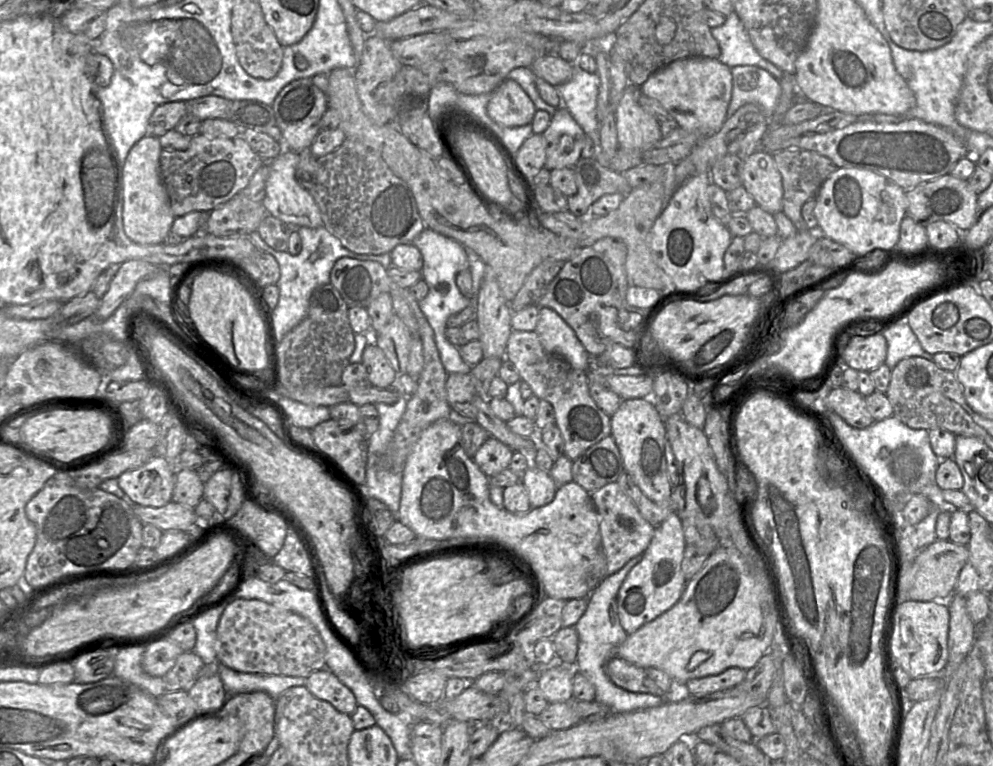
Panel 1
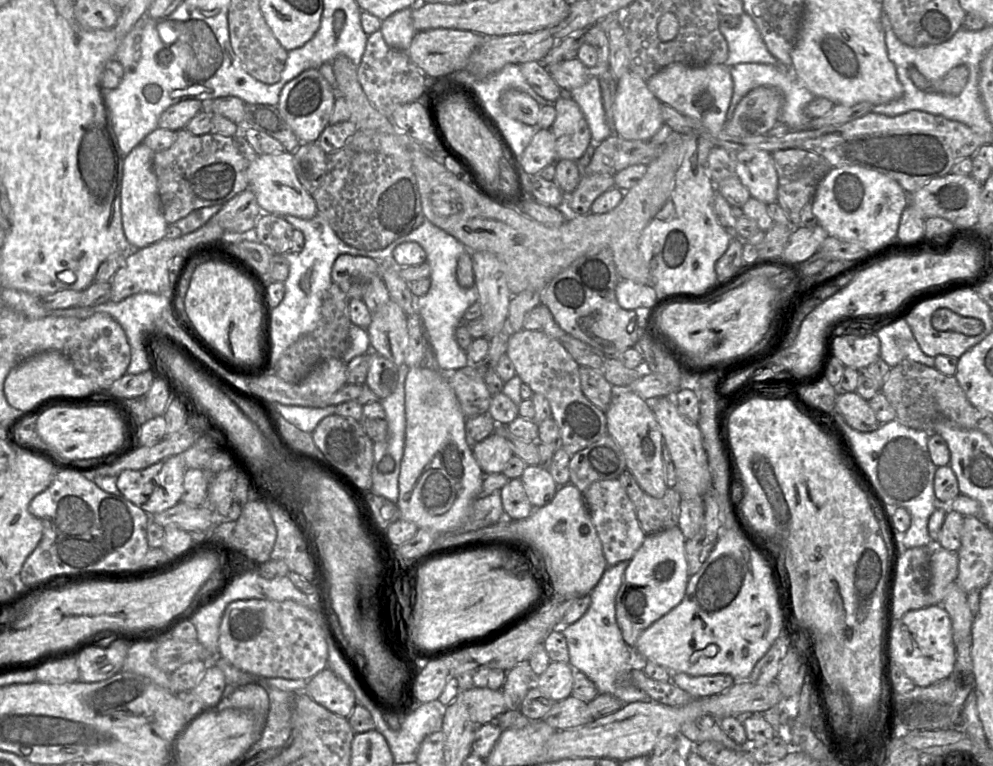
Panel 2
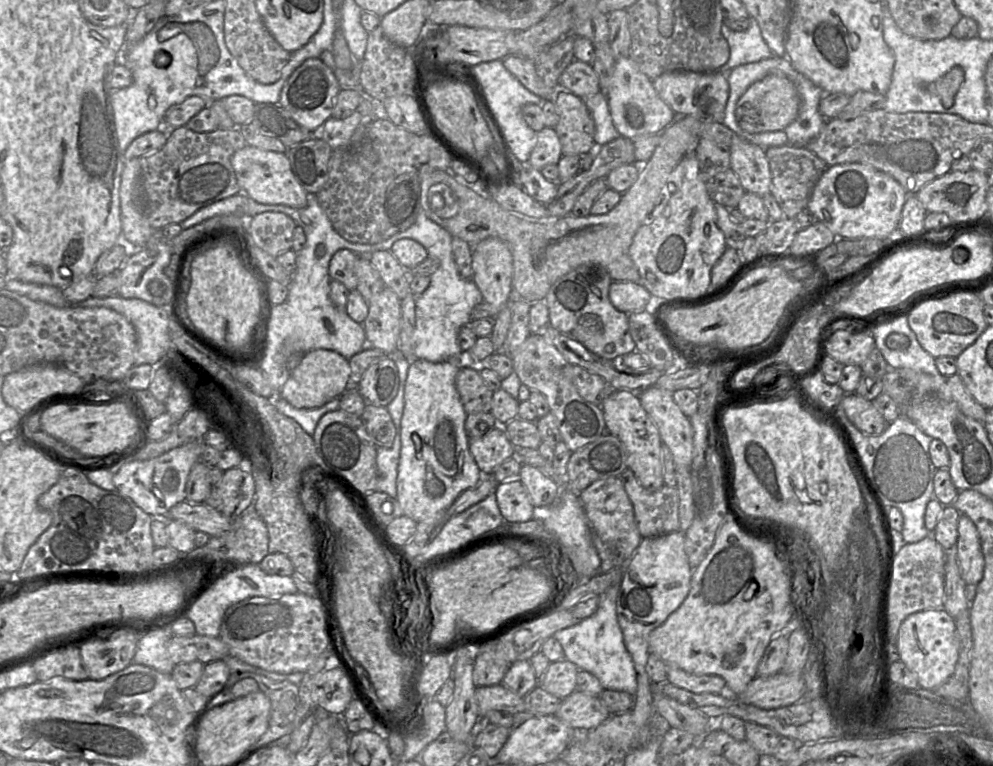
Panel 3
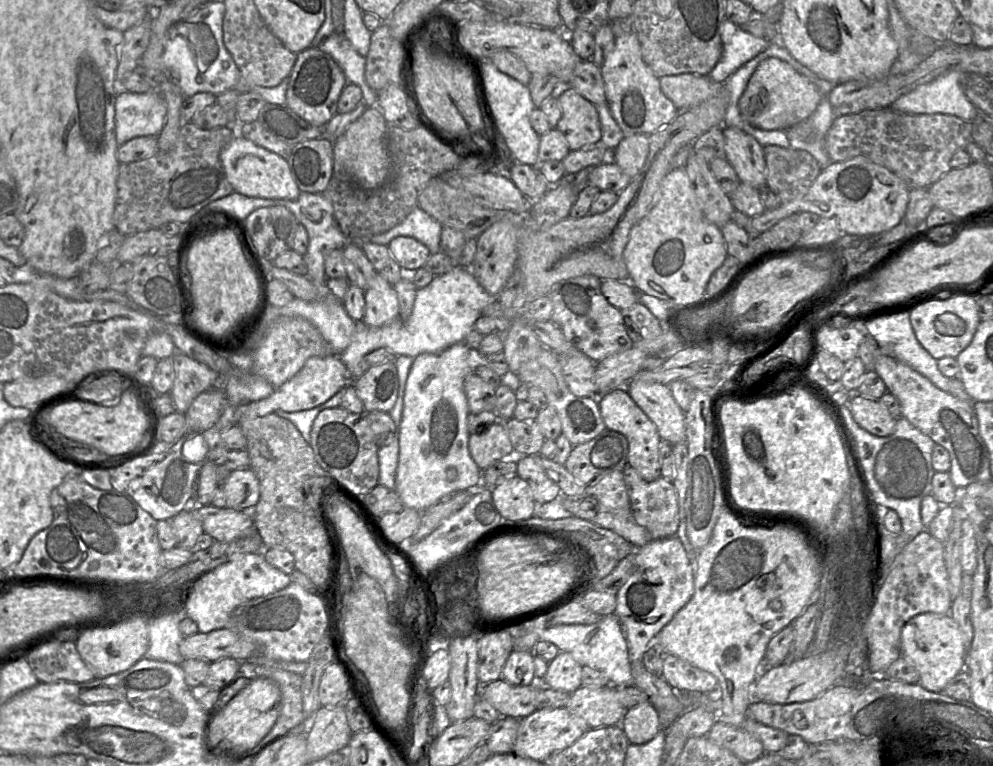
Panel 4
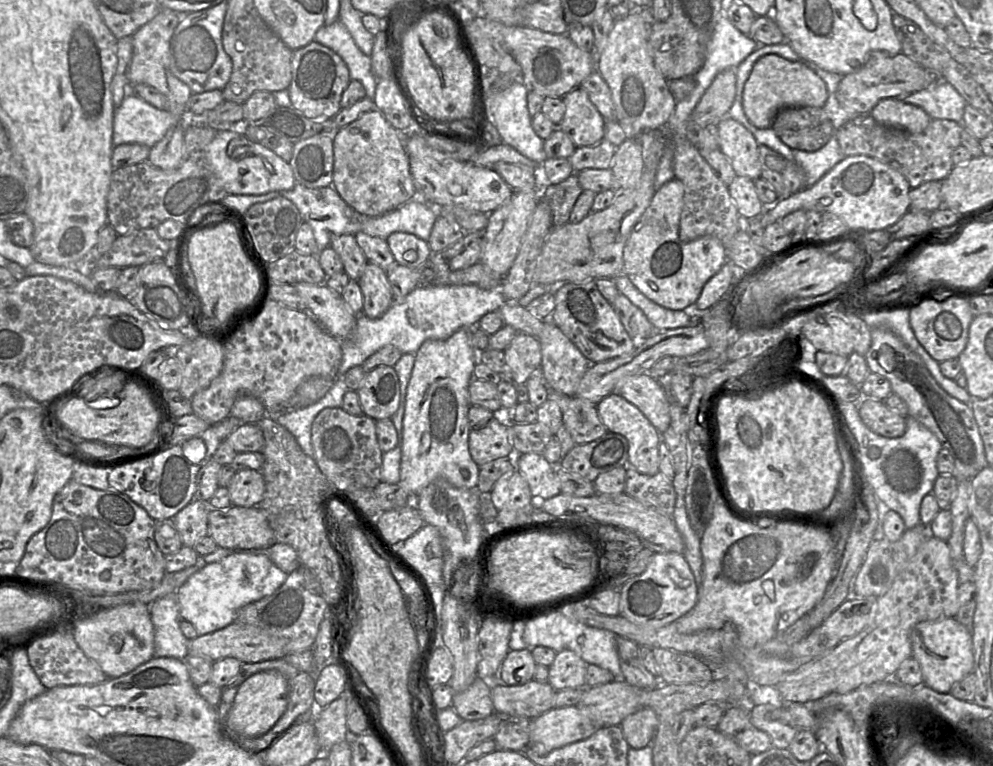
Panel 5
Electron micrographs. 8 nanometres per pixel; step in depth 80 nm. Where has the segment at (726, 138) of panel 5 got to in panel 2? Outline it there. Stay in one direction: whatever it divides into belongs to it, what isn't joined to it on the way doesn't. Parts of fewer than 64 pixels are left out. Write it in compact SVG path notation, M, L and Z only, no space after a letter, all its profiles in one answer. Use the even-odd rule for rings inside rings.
M746 149L737 152L735 175L755 199L768 205L777 202L778 175L770 152Z

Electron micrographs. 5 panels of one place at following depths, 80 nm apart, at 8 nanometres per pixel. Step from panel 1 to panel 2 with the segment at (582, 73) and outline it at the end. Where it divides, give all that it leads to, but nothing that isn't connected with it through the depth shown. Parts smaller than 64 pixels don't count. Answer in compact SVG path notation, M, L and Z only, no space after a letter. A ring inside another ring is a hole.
M592 71L585 84L570 91L569 96L583 112L593 143L598 144L614 133L606 120L598 77Z

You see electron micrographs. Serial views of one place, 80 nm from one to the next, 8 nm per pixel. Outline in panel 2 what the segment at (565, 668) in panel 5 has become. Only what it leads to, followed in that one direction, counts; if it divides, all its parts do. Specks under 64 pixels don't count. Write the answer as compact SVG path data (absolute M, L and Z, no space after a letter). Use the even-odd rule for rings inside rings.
M550 662L547 669L535 677L535 685L547 696L558 702L572 696L574 670L570 664Z

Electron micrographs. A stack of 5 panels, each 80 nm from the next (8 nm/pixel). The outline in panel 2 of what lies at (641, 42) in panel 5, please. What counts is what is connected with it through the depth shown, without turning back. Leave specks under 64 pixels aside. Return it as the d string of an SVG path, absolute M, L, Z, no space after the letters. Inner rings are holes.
M627 70L618 79L613 105L613 131L626 140L649 141L664 125L661 101L649 90L647 81Z

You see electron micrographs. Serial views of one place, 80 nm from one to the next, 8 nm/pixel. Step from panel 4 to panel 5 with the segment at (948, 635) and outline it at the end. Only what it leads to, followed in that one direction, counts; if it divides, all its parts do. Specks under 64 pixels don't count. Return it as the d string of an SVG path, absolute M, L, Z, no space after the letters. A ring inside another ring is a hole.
M953 618L923 621L910 632L912 657L920 665L923 682L939 693L949 693L955 682L973 671L974 653L971 631Z

